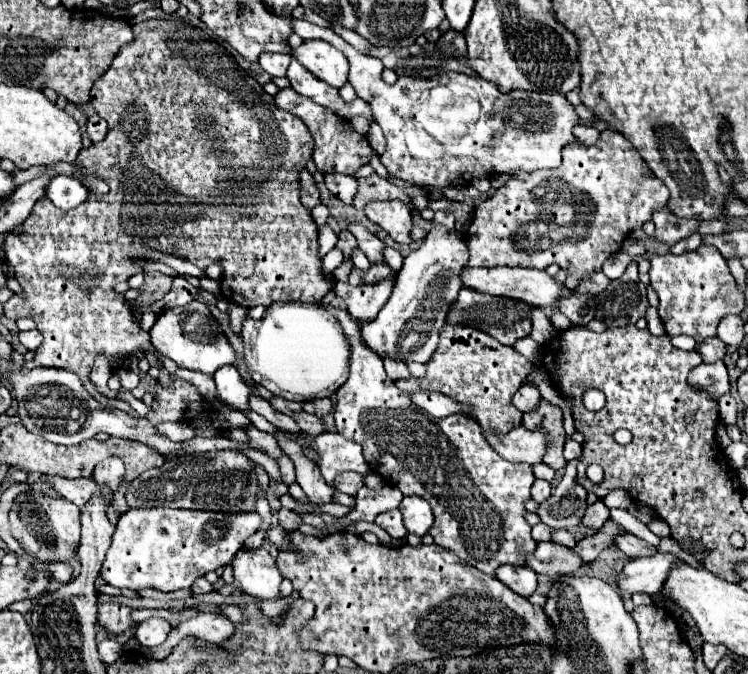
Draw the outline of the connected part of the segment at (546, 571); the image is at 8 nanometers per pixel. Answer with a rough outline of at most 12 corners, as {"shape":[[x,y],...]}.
{"shape":[[538,542],[526,556],[536,574],[572,574],[584,564],[566,546]]}

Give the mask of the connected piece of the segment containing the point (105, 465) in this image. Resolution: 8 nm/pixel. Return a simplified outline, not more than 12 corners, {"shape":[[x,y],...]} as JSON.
{"shape":[[118,458],[104,460],[94,470],[98,484],[118,490],[124,464]]}

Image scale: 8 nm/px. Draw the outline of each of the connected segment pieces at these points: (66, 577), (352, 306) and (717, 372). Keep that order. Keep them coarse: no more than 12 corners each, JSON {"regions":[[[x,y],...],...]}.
{"regions":[[[48,564],[48,572],[58,582],[72,580],[72,566]],[[336,280],[332,292],[354,320],[370,322],[390,298],[392,280],[352,286]],[[722,360],[696,366],[688,376],[694,390],[718,400],[730,392]]]}

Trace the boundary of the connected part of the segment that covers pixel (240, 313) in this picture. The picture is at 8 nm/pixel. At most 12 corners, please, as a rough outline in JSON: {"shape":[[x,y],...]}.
{"shape":[[228,304],[230,326],[240,334],[246,308],[240,304]]}

